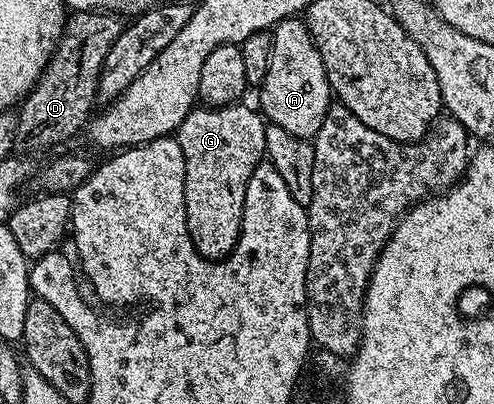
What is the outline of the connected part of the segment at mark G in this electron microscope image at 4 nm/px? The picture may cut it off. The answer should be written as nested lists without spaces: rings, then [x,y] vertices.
[[[244,103],[196,107],[180,123],[177,140],[185,167],[185,219],[193,247],[210,261],[230,255],[239,238],[249,175],[264,160],[268,122]]]

